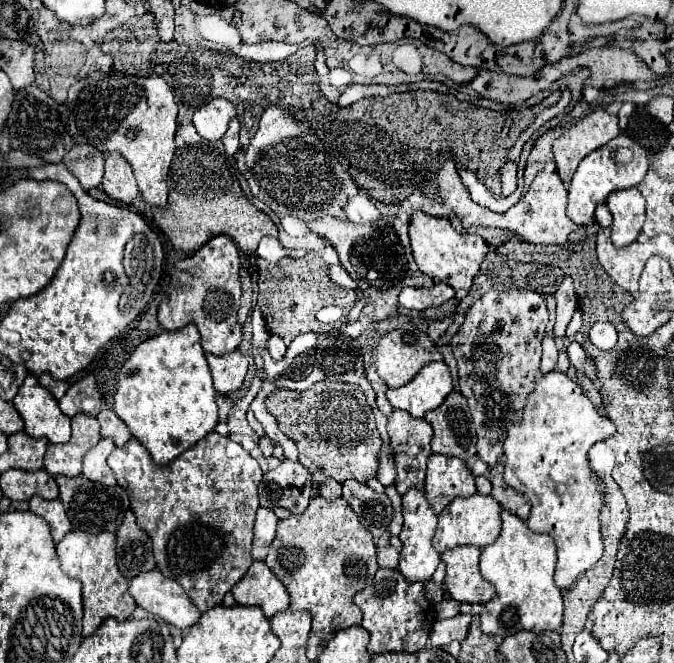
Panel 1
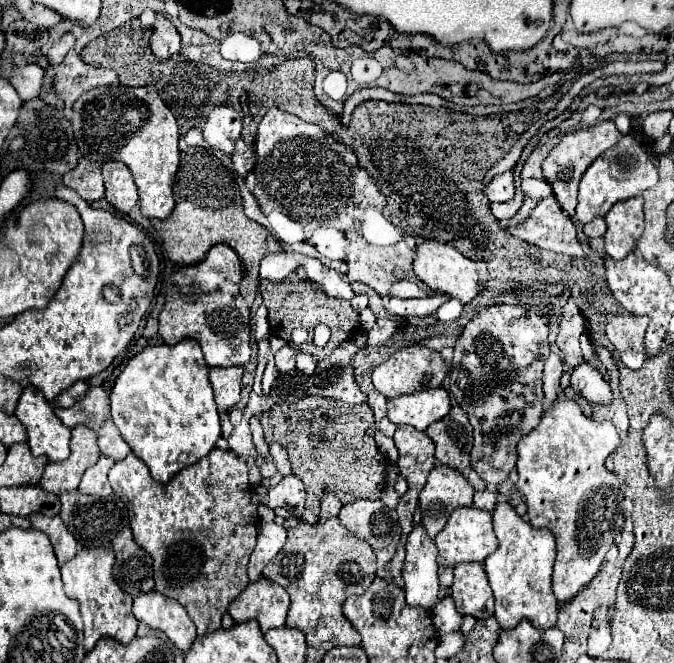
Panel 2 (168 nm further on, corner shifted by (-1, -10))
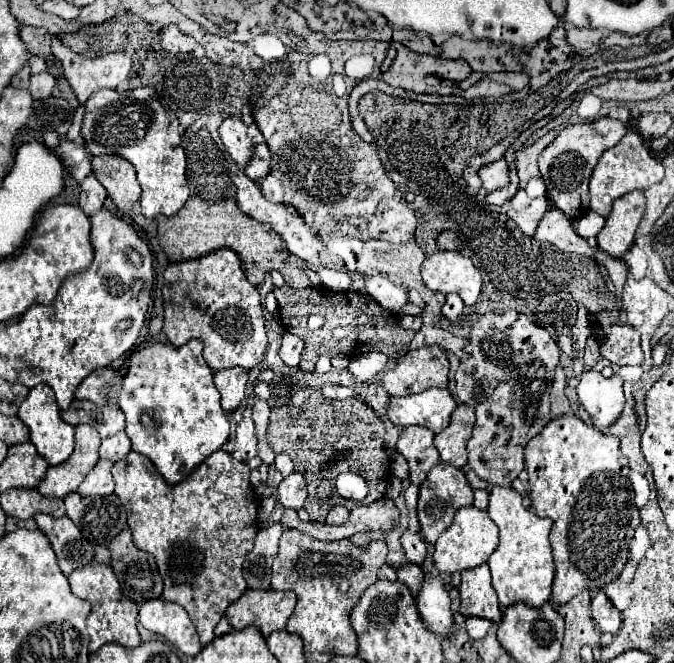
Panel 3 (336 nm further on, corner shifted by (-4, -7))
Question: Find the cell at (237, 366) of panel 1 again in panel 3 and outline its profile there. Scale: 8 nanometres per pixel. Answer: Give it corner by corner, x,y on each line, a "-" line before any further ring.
231,367
215,373
215,387
221,393
221,405
225,411
235,411
241,405
247,387
247,371
243,367

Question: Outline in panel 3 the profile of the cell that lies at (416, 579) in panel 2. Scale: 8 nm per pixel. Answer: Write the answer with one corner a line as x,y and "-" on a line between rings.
429,573
425,577
423,589
417,597
417,607
431,633
441,637
451,637
455,633
455,619
451,613
449,593
435,573

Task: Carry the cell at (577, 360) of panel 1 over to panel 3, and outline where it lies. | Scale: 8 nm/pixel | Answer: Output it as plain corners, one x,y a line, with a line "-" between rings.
585,371
579,379
577,395
585,411
591,415
595,429
599,431
613,425
625,405
619,375
603,377
599,371

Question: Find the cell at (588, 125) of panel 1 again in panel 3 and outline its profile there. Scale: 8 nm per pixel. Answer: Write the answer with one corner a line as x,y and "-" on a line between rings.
601,117
595,121
583,121
575,125
567,125
553,143
539,157
541,179
547,185
547,197
553,207
561,209
571,221
577,221
589,211
589,177
603,155
603,151
615,147
621,137
627,133
627,127
611,117

